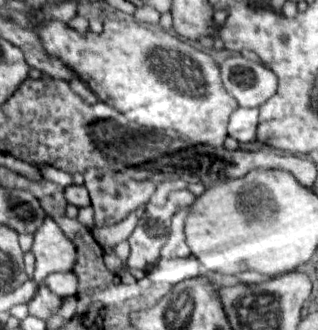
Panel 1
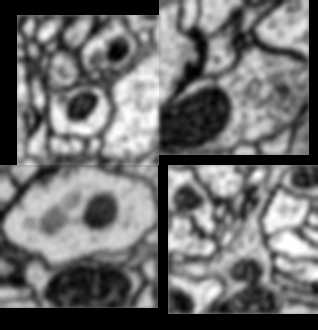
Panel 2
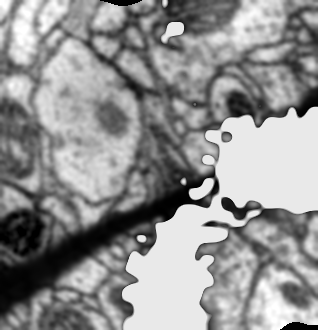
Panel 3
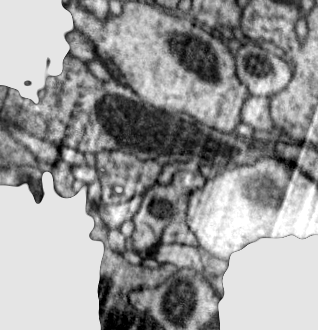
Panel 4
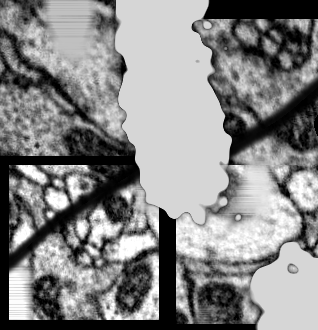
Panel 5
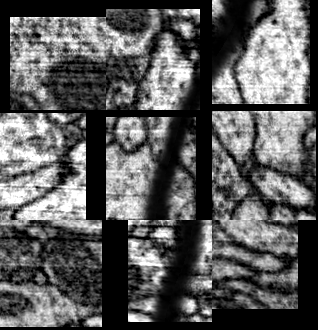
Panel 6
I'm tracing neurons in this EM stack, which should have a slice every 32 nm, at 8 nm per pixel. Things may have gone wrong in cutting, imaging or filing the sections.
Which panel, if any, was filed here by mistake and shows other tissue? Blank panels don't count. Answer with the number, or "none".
6

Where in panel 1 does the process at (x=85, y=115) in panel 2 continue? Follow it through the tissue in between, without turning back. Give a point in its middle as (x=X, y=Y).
(x=252, y=85)

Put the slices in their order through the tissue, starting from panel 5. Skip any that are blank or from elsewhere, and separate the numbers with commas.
5, 1, 4, 3, 2

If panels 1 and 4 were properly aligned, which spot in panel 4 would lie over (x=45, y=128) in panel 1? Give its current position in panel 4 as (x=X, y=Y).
(x=58, y=104)

